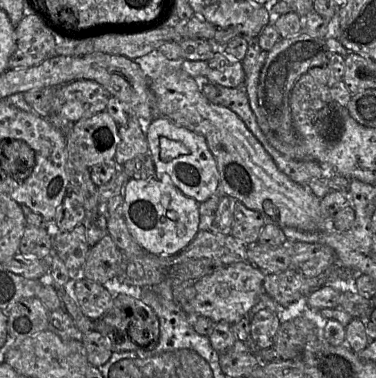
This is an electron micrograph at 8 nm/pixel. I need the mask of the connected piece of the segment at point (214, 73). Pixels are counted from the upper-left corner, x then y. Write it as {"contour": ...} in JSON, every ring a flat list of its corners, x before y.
{"contour":[[222,49,208,61,205,80,216,85,234,88,242,86,245,79,246,74,241,61,228,58]]}

